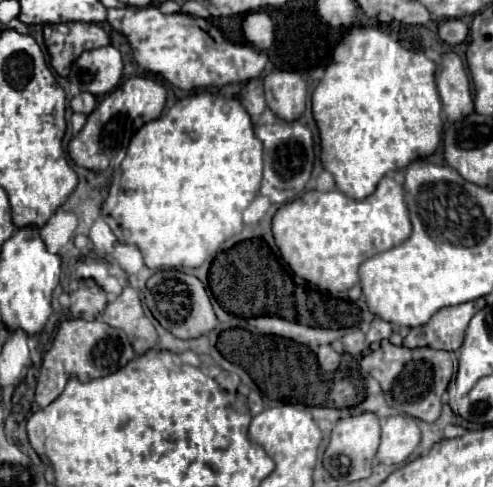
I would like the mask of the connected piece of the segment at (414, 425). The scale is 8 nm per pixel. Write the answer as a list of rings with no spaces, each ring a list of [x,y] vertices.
[[[398,414],[404,418],[390,416],[382,426],[382,440],[376,452],[376,460],[380,464],[402,464],[420,444],[420,428],[416,418],[406,414]]]

